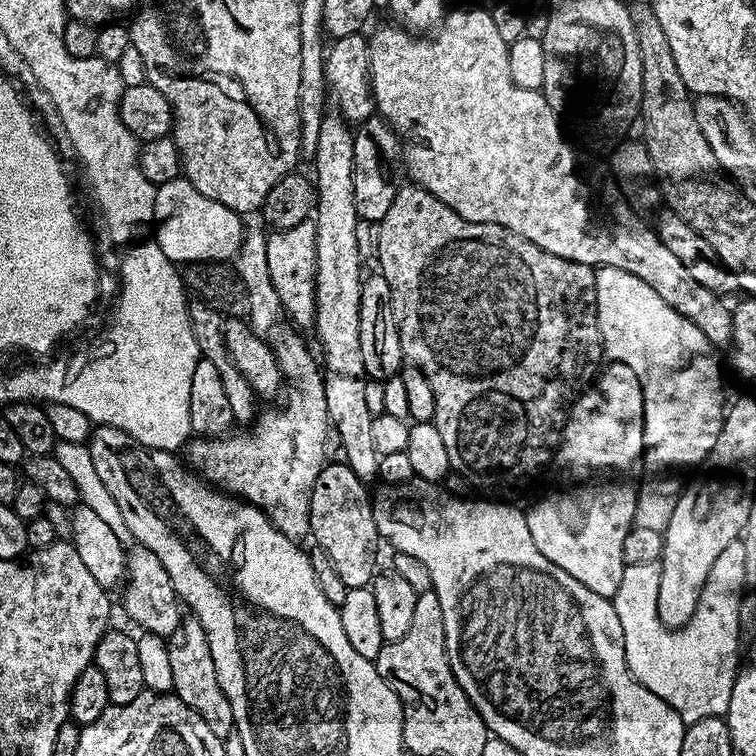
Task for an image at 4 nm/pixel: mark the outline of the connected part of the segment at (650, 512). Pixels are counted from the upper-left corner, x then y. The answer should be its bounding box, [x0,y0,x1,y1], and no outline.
[596,268,726,531]

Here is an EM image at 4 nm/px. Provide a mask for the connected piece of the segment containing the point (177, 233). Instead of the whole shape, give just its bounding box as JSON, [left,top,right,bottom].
[154,178,244,266]

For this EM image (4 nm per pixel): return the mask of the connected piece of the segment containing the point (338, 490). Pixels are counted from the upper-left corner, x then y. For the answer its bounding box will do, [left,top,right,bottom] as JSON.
[310,462,382,589]

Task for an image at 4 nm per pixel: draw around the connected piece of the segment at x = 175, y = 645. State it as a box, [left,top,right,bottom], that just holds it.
[168,618,234,737]

